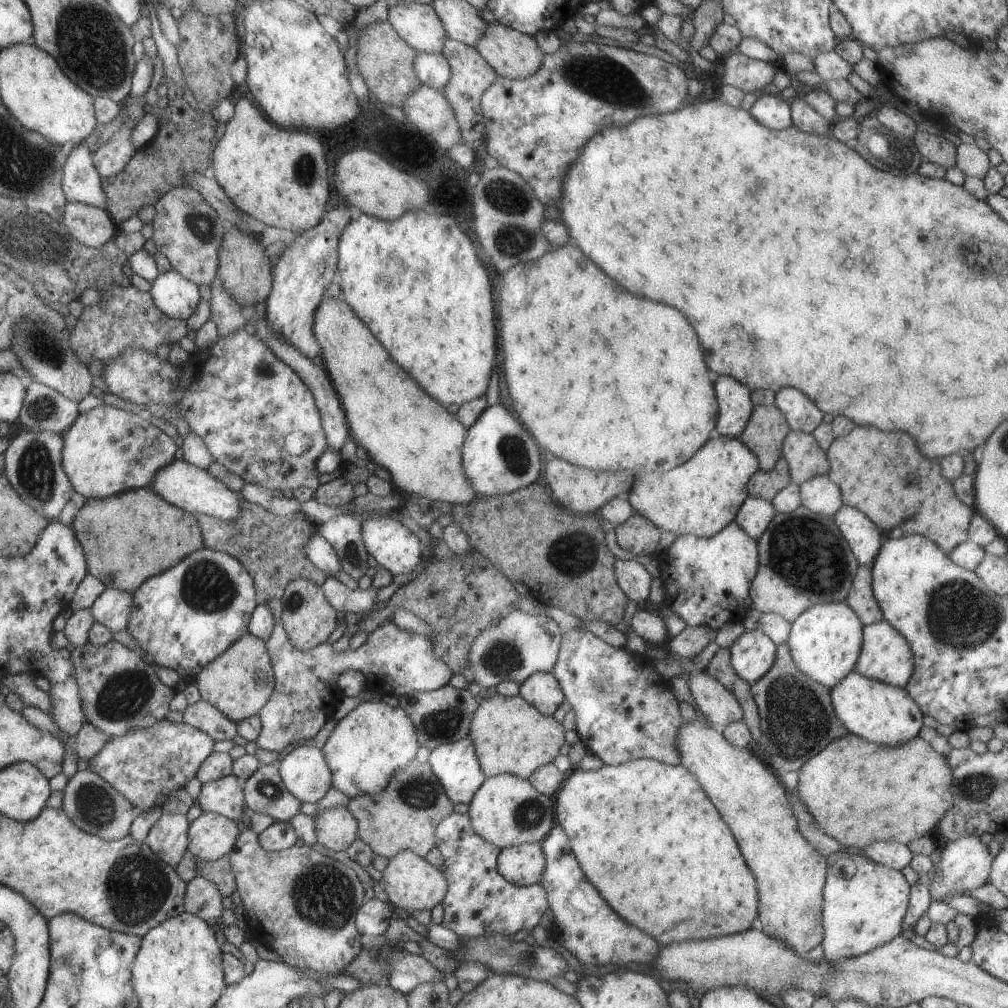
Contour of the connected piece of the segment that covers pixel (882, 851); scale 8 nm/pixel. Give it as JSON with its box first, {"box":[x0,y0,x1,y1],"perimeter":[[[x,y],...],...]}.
{"box":[864,841,913,871],"perimeter":[[[874,841],[864,848],[864,855],[874,862],[901,871],[911,863],[913,852],[905,844],[886,844]]]}

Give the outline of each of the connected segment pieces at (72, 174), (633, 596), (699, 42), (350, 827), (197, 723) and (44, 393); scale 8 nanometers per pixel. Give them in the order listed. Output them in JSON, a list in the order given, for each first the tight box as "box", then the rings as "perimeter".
[{"box":[63,144,107,208],"perimeter":[[[80,144],[68,156],[63,168],[63,191],[70,203],[84,203],[93,207],[107,208],[107,196],[104,192],[101,180],[103,178],[96,170],[93,163],[93,152],[84,144]]]},{"box":[614,558,653,602],"perimeter":[[[616,558],[614,566],[618,584],[629,600],[644,602],[651,593],[653,577],[650,572],[635,558],[630,560]]]},{"box":[690,1,723,51],"perimeter":[[[704,1],[692,14],[695,32],[690,46],[699,51],[708,45],[709,36],[713,30],[723,22],[723,4],[721,1]]]},{"box":[315,807,359,852],"perimeter":[[[347,807],[318,813],[315,818],[317,841],[332,852],[347,851],[356,840],[359,824]]]},{"box":[183,698,238,741],"perimeter":[[[202,698],[186,707],[183,722],[207,732],[215,741],[232,740],[238,734],[237,723]]]},{"box":[19,381,78,436],"perimeter":[[[34,381],[26,388],[26,396],[24,397],[19,419],[26,428],[40,429],[41,431],[58,433],[64,436],[70,430],[72,423],[78,418],[78,415],[77,402],[68,400],[68,398],[51,386]]]}]

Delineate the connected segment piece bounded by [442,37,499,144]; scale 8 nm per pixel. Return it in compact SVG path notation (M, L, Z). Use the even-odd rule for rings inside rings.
M451 39L444 41L443 55L448 59L452 76L450 82L445 86L443 92L450 101L457 121L459 122L463 139L467 144L484 138L487 133L483 121L483 108L481 98L487 88L490 88L499 77L497 72L484 60L476 47L468 46L463 42Z

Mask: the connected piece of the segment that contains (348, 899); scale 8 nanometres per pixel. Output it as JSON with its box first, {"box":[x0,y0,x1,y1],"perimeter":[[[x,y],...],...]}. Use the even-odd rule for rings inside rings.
{"box":[228,827,367,976],"perimeter":[[[249,827],[239,834],[228,858],[236,875],[241,902],[246,907],[245,917],[250,931],[255,939],[276,951],[286,965],[333,976],[347,967],[362,950],[365,939],[359,933],[355,920],[357,910],[366,900],[367,886],[345,863],[325,856],[306,844],[294,845],[280,852],[264,850],[258,835]]]}

